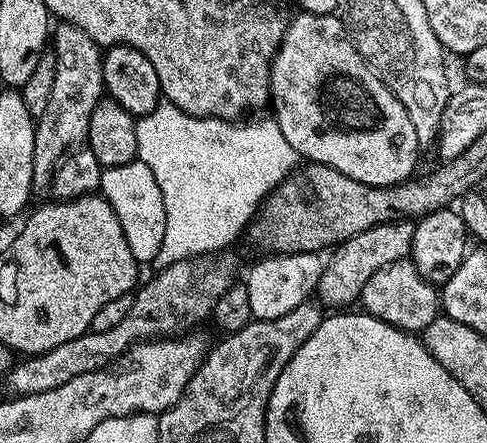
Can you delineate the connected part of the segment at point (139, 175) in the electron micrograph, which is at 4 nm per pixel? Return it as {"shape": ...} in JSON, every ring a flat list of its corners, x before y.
{"shape":[[135,159,120,167,105,168,98,189,116,212,133,257,142,265,152,263,164,243,164,223,167,222,163,195,157,186,155,175,143,161]]}

